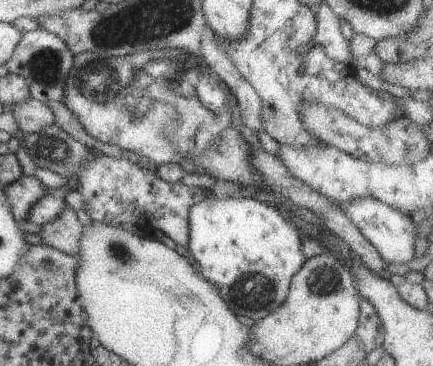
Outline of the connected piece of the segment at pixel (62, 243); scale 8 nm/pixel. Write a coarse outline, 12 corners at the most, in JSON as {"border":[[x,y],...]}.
{"border":[[67,206],[37,235],[77,256],[84,225]]}

